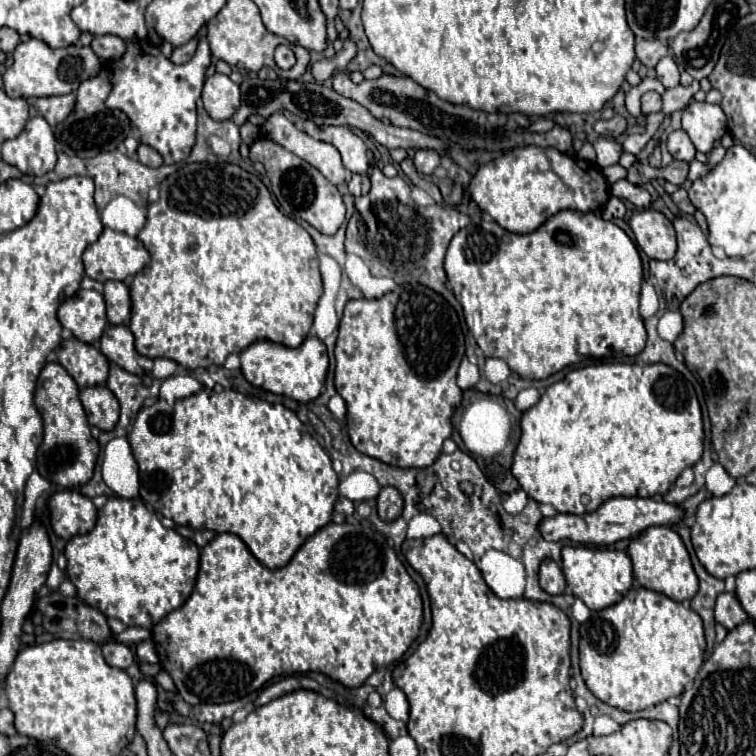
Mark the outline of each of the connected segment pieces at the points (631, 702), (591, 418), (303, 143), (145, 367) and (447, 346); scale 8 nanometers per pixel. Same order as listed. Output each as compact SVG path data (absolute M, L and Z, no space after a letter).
M634 587L622 601L602 611L594 611L580 627L580 671L586 687L606 705L628 713L642 711L666 701L668 697L678 697L698 675L698 669L704 661L704 649L706 641L700 615L692 609L686 609L682 603L672 601L664 593L644 587Z
M602 363L602 365L586 365L586 367L580 367L580 369L574 369L574 371L570 371L562 381L558 381L558 383L554 383L554 385L550 385L548 389L546 389L546 393L540 397L540 401L532 407L532 409L528 409L528 411L524 411L524 415L522 415L522 423L520 423L520 427L522 427L522 437L520 437L520 443L518 443L518 447L516 447L516 453L514 453L514 465L512 465L512 475L518 479L518 483L520 483L520 487L526 491L526 495L530 497L530 499L534 499L534 501L538 501L538 503L550 503L556 511L560 511L560 513L572 513L572 515L584 515L584 513L590 513L590 511L596 511L606 499L610 499L610 497L652 497L652 495L664 495L666 491L668 491L668 487L678 479L678 475L686 469L686 467L692 467L700 457L702 457L702 443L704 443L704 429L702 429L702 413L700 413L700 405L698 405L698 399L696 399L696 393L694 393L694 389L692 389L692 385L682 377L682 373L678 373L678 371L674 371L672 367L668 367L668 365L664 365L664 363L654 363L654 365L636 365L636 363Z
M274 113L266 119L262 125L262 133L266 139L272 139L274 143L282 145L296 157L308 161L312 167L316 167L330 183L340 185L346 181L346 171L340 161L340 153L334 145L316 141L304 131L298 131L294 123L290 123L282 113Z
M110 325L104 329L104 335L100 339L100 351L102 355L116 363L118 367L124 367L124 371L132 371L138 375L150 373L152 359L138 355L134 349L134 335L126 325Z
M400 285L396 291L368 301L368 299L352 299L346 303L342 321L340 321L340 335L336 341L336 391L338 395L346 401L346 425L348 425L348 437L352 441L352 445L364 453L370 455L382 463L388 463L392 467L400 467L400 469L410 469L410 467L430 467L442 453L442 443L450 437L452 433L452 413L454 407L460 405L462 401L462 389L456 385L456 373L458 373L458 365L460 365L460 357L464 357L464 335L462 335L462 327L460 321L456 317L456 311L448 305L448 301L438 295L436 291L424 287L424 285Z

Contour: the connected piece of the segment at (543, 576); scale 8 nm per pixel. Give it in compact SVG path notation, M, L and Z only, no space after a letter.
M550 559L540 565L540 587L550 595L562 595L566 589L566 581L560 567Z

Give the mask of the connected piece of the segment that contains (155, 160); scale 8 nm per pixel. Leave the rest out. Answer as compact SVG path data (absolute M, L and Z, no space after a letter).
M140 145L138 147L138 161L148 165L148 167L160 167L164 163L162 157L154 149L150 149L148 145Z

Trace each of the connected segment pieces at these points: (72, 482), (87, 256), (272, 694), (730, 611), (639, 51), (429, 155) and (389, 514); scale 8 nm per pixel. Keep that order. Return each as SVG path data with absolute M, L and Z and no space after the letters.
M48 363L36 383L34 403L40 411L42 423L44 423L44 439L40 443L40 451L36 453L36 471L62 487L80 487L84 485L96 465L98 457L98 443L90 435L90 425L86 419L86 413L82 409L82 403L78 399L78 385L76 381L66 373L66 369L58 363Z
M104 229L102 235L86 247L82 261L86 277L106 283L136 275L150 261L150 255L138 239L114 229Z
M296 677L280 679L280 681L276 681L276 683L268 685L268 687L260 693L260 697L256 699L256 705L264 705L264 703L268 703L268 701L272 701L272 699L280 697L280 695L292 693L292 691L296 691L296 689L300 689L300 683L298 683L298 679L296 679Z
M720 593L718 595L714 617L716 617L716 623L720 623L726 629L738 627L740 623L744 623L744 619L748 619L746 613L742 611L740 603L736 601L734 593Z
M642 39L636 43L636 57L640 59L642 65L646 67L656 67L656 63L668 55L668 47L660 41L648 41L648 39Z
M418 149L414 153L414 165L416 165L418 173L430 175L434 171L434 167L440 165L440 155L432 149Z
M384 487L376 503L378 503L378 517L382 521L392 521L402 513L402 495L394 487Z

